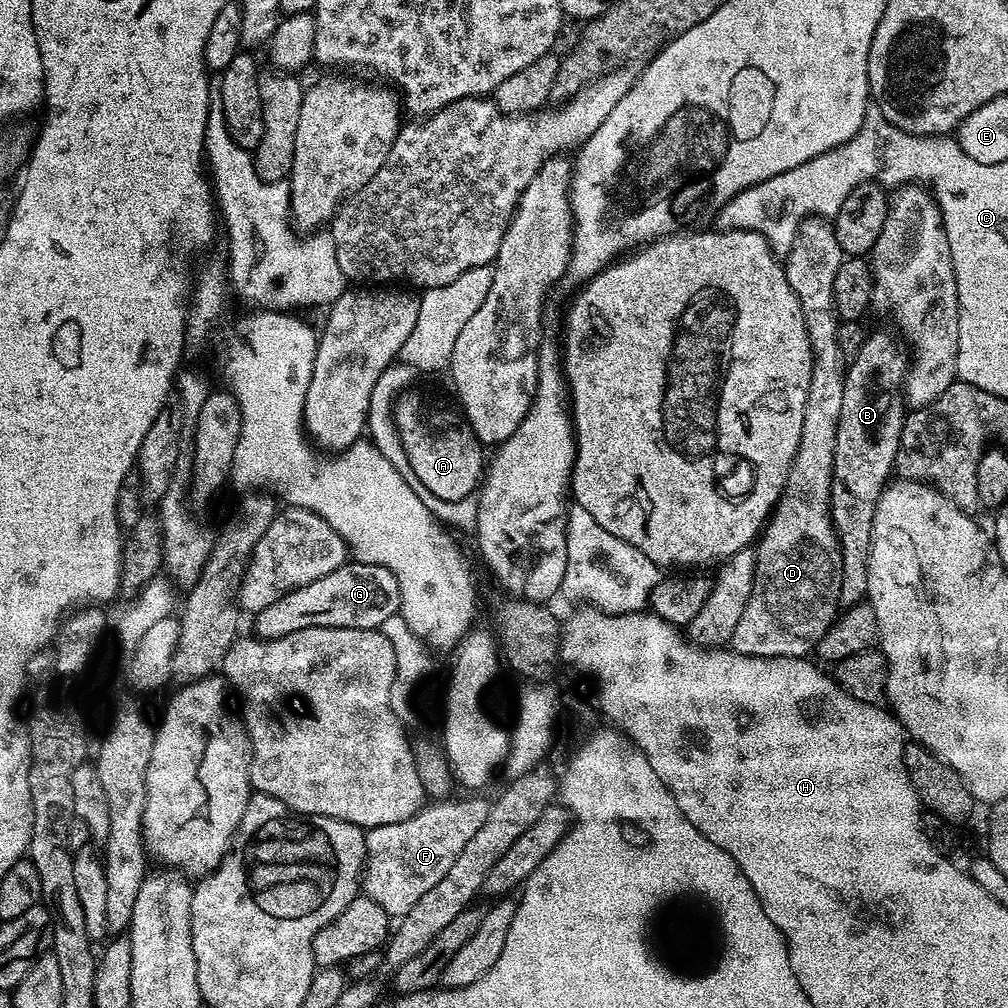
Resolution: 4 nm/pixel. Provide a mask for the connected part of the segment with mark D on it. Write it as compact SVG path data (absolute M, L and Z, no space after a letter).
M808 217L800 223L794 237L794 243L789 247L786 255L783 257L782 263L784 273L786 274L786 282L790 282L790 290L794 290L794 294L798 298L798 302L802 306L802 318L806 322L806 338L810 338L810 350L812 351L812 369L810 370L810 390L806 394L806 414L802 418L802 438L798 442L798 450L794 454L794 462L788 471L788 477L784 482L784 492L781 493L779 501L767 521L766 527L763 529L762 535L759 537L758 545L755 549L756 568L755 576L752 582L752 593L749 594L748 600L745 602L741 617L738 618L738 624L734 626L732 638L730 641L731 651L738 654L746 654L747 656L765 656L766 658L790 658L798 660L807 657L809 653L816 647L816 641L832 627L837 615L838 605L840 604L840 583L842 582L841 562L840 562L840 543L836 537L836 531L832 525L832 511L830 510L830 490L832 489L832 467L834 466L834 442L838 434L838 418L842 414L842 390L844 389L844 373L846 371L846 361L840 356L838 335L842 331L841 321L836 314L836 303L834 302L834 278L838 274L840 265L844 263L846 257L844 252L838 246L838 238L836 237L833 225L823 217Z

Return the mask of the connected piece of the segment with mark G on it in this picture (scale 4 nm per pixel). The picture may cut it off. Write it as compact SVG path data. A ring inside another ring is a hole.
M349 562L331 574L314 578L314 582L306 582L306 586L298 586L298 590L282 594L278 602L270 602L270 606L255 613L255 635L262 640L273 640L311 628L380 628L386 618L399 611L398 578L394 578L389 568Z

